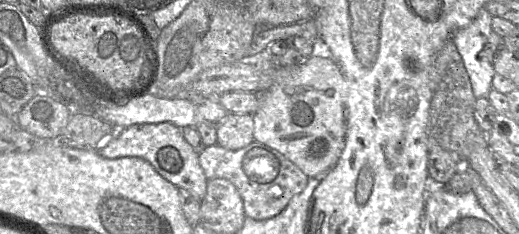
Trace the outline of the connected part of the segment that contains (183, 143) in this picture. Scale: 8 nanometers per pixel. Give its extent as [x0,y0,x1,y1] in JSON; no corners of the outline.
[97,123,208,201]

